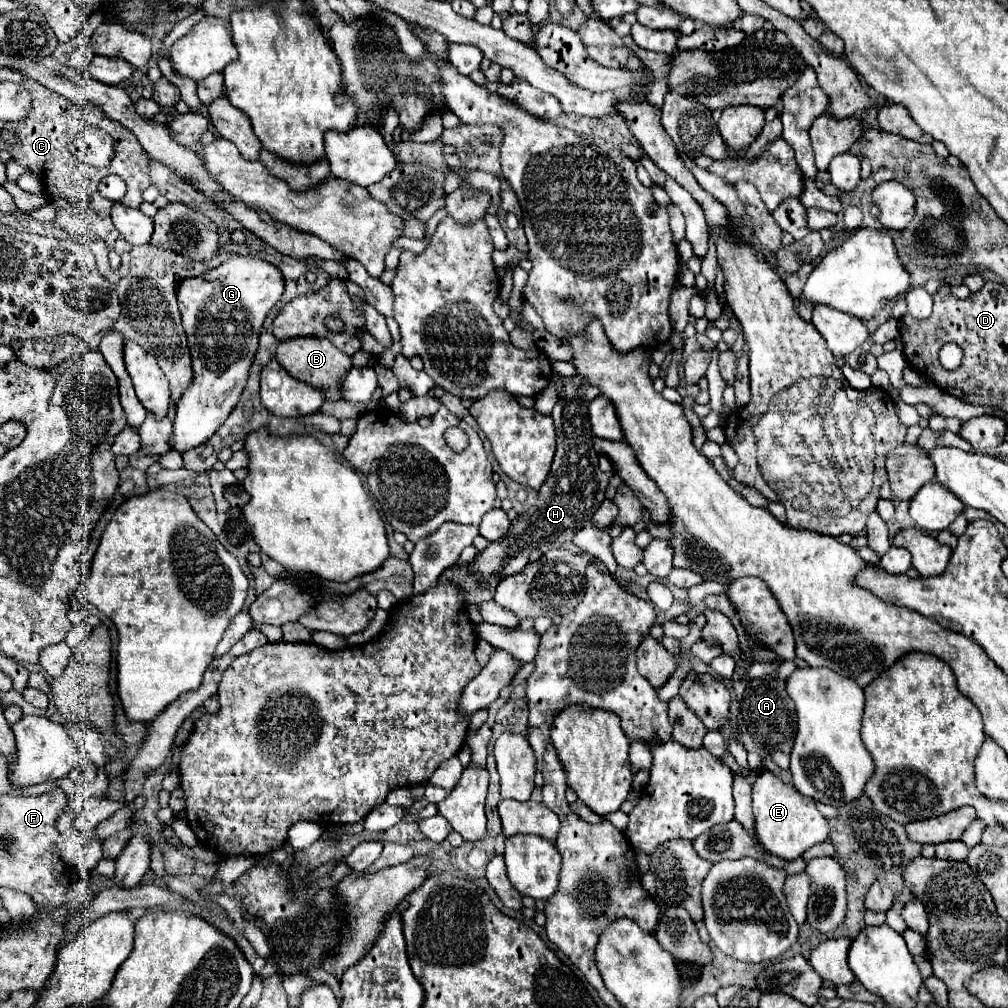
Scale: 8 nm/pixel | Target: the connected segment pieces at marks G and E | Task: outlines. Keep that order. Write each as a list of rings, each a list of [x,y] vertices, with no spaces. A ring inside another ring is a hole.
[[[252,257],[230,259],[216,269],[210,269],[198,277],[184,279],[180,283],[178,305],[180,305],[182,325],[184,325],[190,355],[192,355],[194,381],[192,381],[192,387],[188,387],[180,397],[180,401],[176,403],[176,419],[174,419],[174,433],[172,433],[174,451],[184,453],[208,441],[216,433],[216,429],[226,421],[230,411],[236,407],[244,391],[254,353],[258,349],[258,335],[260,335],[262,323],[270,313],[270,309],[278,303],[282,291],[284,291],[284,279],[280,271],[272,263],[266,263],[262,259],[252,259]]]
[[[760,771],[754,789],[752,789],[752,805],[754,805],[754,833],[760,843],[760,847],[784,861],[798,859],[806,849],[824,843],[830,835],[828,821],[820,815],[820,811],[814,807],[814,801],[810,797],[800,795],[794,787],[782,783],[774,773]]]

